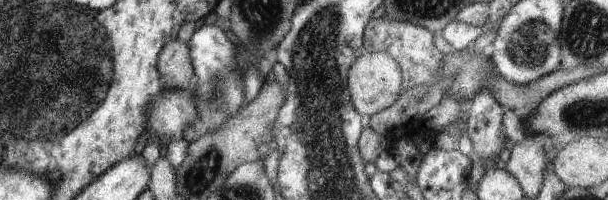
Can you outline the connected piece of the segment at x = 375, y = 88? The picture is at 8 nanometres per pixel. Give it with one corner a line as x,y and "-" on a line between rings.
363,52
347,71
348,91
354,109
365,119
391,106
401,94
401,71
396,61
384,52

